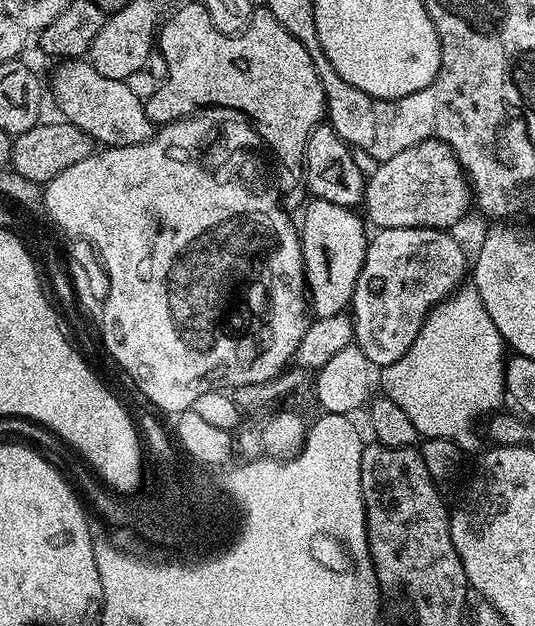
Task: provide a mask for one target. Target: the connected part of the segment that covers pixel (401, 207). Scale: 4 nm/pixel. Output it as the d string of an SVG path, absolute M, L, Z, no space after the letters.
M427 139L394 157L378 162L376 172L367 176L362 200L363 214L373 228L398 229L399 227L438 227L452 229L452 226L473 206L472 188L468 186L468 177L456 159L456 154L445 143L437 139Z

